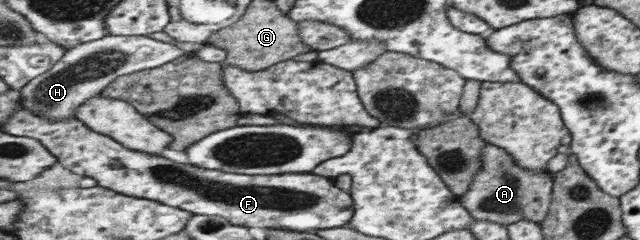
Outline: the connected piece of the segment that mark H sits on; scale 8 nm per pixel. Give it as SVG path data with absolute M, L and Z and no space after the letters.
M107 36L99 41L81 44L69 49L62 60L46 74L31 80L21 91L24 106L43 118L55 122L75 118L85 102L97 97L119 77L142 73L143 70L159 69L190 56L188 52L169 42L159 42L149 36Z

